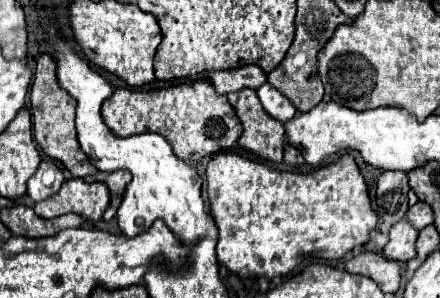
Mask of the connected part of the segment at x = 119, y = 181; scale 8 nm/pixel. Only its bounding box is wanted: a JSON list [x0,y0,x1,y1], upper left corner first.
[84,171,130,217]

